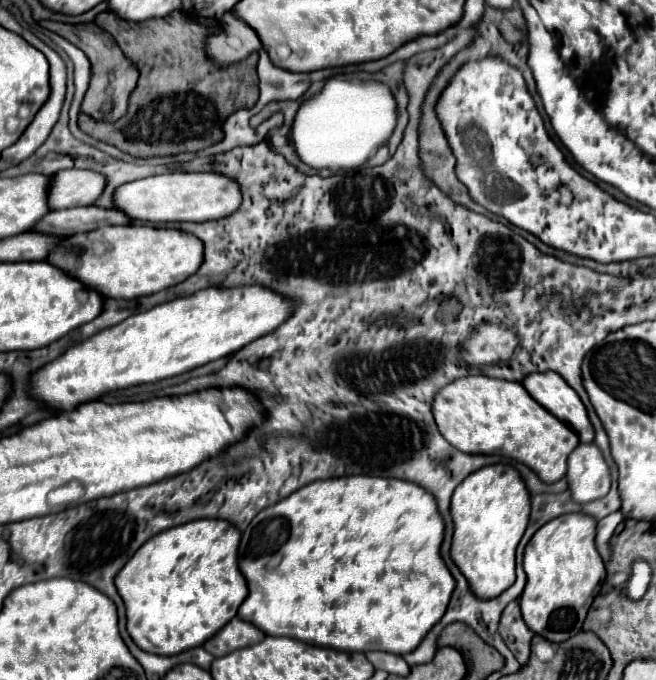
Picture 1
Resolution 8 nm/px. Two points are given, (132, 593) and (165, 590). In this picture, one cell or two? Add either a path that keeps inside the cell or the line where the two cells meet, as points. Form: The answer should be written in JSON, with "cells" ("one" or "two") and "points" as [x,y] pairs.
{"cells":"one","points":[[145,589]]}

